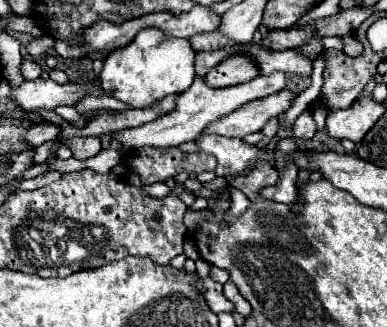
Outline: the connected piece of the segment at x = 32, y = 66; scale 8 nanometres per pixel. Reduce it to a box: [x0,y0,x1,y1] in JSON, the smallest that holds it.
[21,60,41,80]

